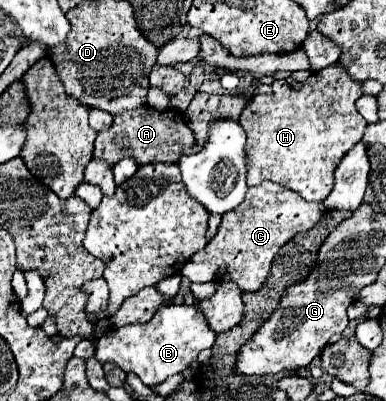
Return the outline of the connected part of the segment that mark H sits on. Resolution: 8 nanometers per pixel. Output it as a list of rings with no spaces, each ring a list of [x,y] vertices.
[[[329,65],[311,75],[307,83],[299,91],[295,91],[287,81],[273,81],[271,95],[255,95],[251,103],[243,109],[239,123],[247,133],[247,185],[259,185],[261,181],[269,179],[291,191],[297,191],[309,203],[321,203],[333,189],[335,183],[335,169],[341,157],[361,141],[365,133],[365,119],[359,115],[355,101],[361,97],[361,83],[353,81],[343,69],[337,65]]]

